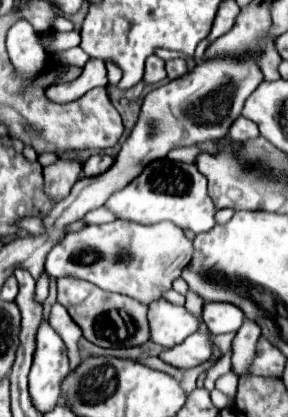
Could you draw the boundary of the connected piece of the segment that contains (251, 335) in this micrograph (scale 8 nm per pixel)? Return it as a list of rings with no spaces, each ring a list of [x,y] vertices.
[[[246,318],[232,342],[232,370],[238,376],[248,374],[248,368],[250,368],[254,352],[256,352],[258,338],[260,338],[260,326]]]

